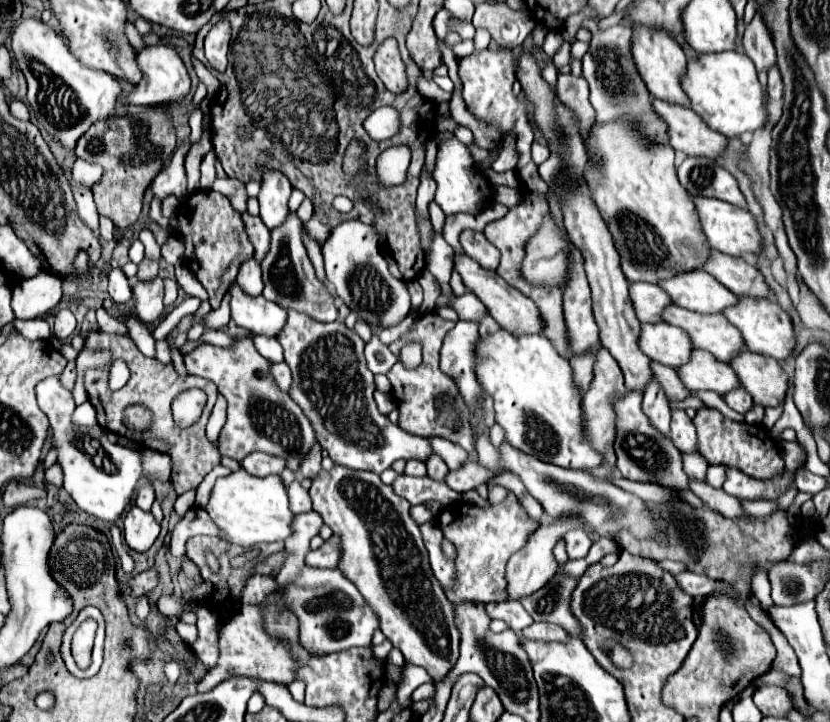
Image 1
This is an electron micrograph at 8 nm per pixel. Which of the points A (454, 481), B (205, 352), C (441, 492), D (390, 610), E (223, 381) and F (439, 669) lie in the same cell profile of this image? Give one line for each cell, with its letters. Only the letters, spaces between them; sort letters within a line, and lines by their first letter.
A
B E
C
D F

